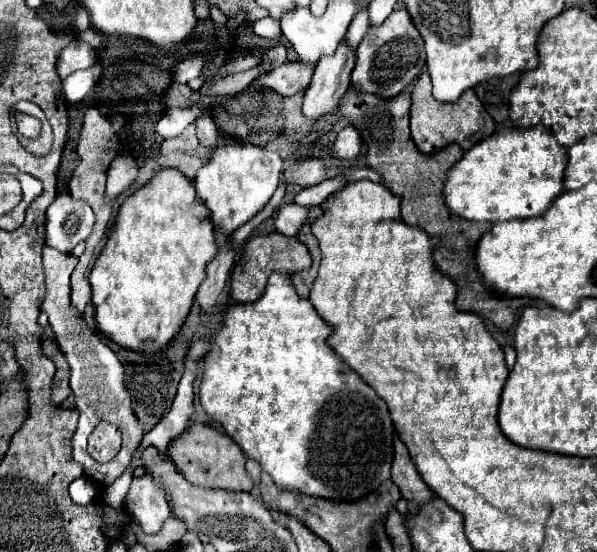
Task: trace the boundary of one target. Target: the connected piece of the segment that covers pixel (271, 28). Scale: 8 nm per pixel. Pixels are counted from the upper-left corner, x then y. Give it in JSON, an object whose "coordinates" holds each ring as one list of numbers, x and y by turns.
{"coordinates":[[270,16,262,18,260,21,256,21,256,23,252,23,252,31,258,37,266,37,270,41,280,41,280,37,282,37,280,23]]}

